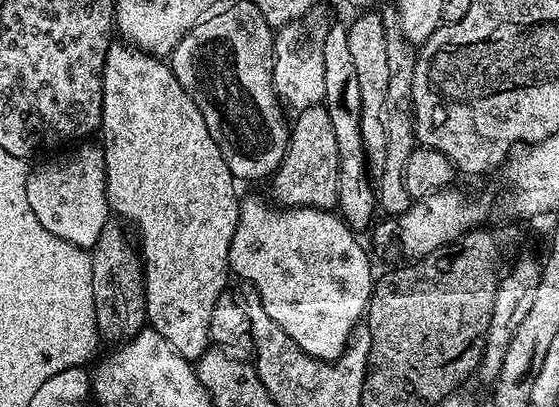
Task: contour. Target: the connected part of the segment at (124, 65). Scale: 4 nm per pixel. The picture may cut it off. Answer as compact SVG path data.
M111 42L106 60L104 61L104 73L102 74L102 126L100 128L100 146L104 153L104 165L106 166L106 196L111 212L115 216L123 215L130 223L138 223L138 231L142 234L142 247L140 243L140 258L142 260L142 278L146 280L146 317L149 326L180 357L196 361L211 346L210 322L212 321L212 309L216 309L218 299L227 290L226 278L231 278L230 246L232 245L232 233L236 233L238 224L238 205L240 194L234 186L236 180L234 174L228 169L216 141L212 141L212 133L208 133L208 125L204 125L204 117L200 117L198 103L192 101L192 97L176 81L174 71L169 62L163 61L157 55L150 55L147 51L139 51L137 47L125 42Z

